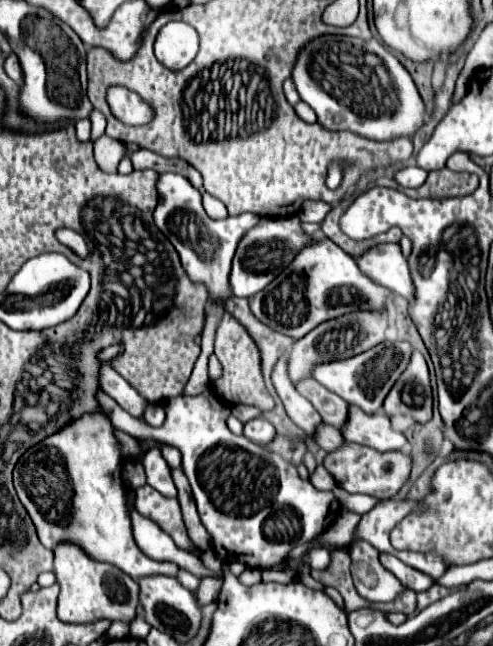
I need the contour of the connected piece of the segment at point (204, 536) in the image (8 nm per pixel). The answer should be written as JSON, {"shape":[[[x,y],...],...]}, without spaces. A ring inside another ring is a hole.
{"shape":[[[173,468],[171,470],[171,478],[179,490],[179,504],[181,504],[181,512],[183,512],[183,522],[185,522],[185,528],[187,528],[187,534],[191,538],[193,544],[197,544],[197,548],[201,550],[209,550],[211,548],[211,538],[205,530],[205,526],[201,524],[199,520],[199,514],[197,514],[197,508],[195,508],[195,500],[191,496],[191,486],[183,474],[181,468]]]}

